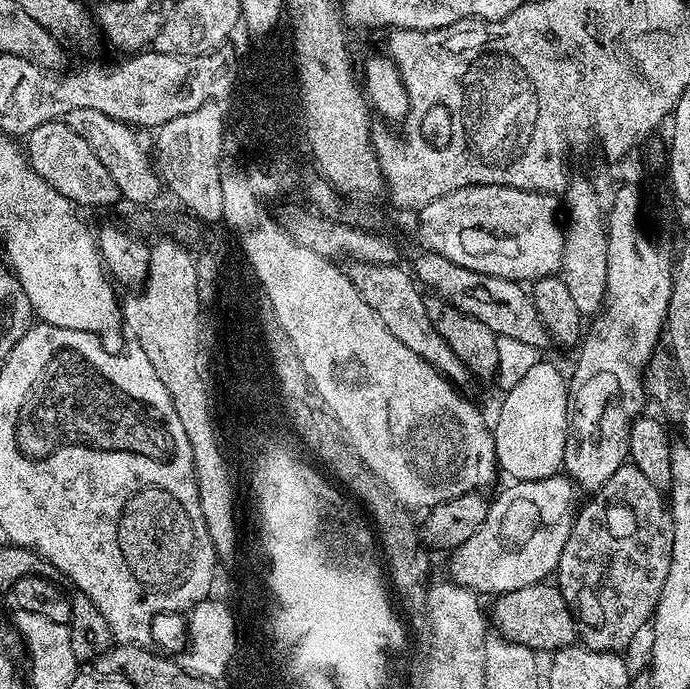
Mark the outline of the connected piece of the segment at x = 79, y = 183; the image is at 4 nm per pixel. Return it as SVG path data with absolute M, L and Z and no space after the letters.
M63 119L51 120L35 128L26 138L26 155L33 170L46 183L54 186L58 194L70 198L74 205L104 208L121 199L114 178L110 178L110 170L98 162L98 154L86 146L86 138L78 138L78 134L74 134L74 130L70 130Z

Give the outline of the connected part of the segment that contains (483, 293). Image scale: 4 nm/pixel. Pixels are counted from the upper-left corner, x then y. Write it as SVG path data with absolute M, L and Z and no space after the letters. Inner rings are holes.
M431 250L423 251L413 258L411 271L425 289L428 287L428 290L434 290L435 295L478 318L478 322L486 322L486 326L490 326L490 330L497 336L518 338L518 342L526 342L528 346L534 346L537 350L544 350L544 347L550 344L547 327L535 302L532 301L531 291L523 283L478 274L474 270L466 270L450 262L450 258L442 258L442 254Z

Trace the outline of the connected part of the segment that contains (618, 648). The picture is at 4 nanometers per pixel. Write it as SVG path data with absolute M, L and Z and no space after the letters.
M626 462L619 470L609 478L595 493L596 496L588 505L581 507L576 514L576 520L572 523L570 538L566 538L566 546L562 546L562 558L558 562L554 573L555 583L560 589L560 593L566 598L568 607L571 608L573 616L583 627L579 629L578 636L583 647L591 648L593 652L614 652L623 653L623 648L628 648L632 644L632 639L640 631L649 627L650 621L656 615L656 607L662 594L662 586L666 586L666 574L670 574L670 562L672 561L672 547L674 546L674 534L672 533L672 513L666 507L666 500L662 497L661 489L653 488L650 478L642 474L635 464Z

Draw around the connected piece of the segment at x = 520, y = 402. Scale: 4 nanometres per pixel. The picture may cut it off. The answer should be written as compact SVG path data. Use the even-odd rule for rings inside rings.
M538 362L534 366L530 366L530 370L526 370L526 374L522 374L522 378L513 388L507 389L504 401L500 404L500 417L497 418L496 424L494 420L494 435L496 438L496 463L499 471L504 472L509 477L509 481L515 482L518 480L541 480L542 478L550 478L557 475L564 467L564 451L566 450L566 438L568 437L568 381L565 373L560 373L552 364L544 364Z

